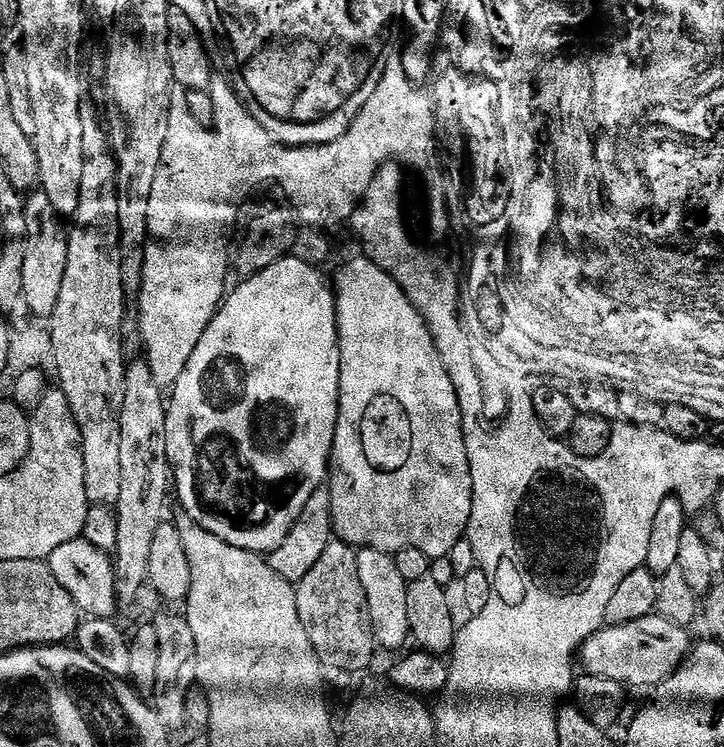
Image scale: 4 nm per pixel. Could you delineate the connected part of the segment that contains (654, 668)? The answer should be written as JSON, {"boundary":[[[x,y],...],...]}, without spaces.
{"boundary":[[[655,614],[638,618],[638,622],[609,624],[595,632],[578,653],[578,664],[589,676],[610,678],[610,682],[623,684],[625,689],[655,689],[666,678],[673,676],[690,651],[688,628],[679,628],[674,622]]]}

